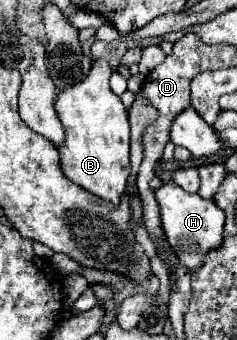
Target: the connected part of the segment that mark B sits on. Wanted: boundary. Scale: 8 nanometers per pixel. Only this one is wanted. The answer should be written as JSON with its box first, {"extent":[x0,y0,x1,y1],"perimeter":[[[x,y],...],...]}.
{"extent":[55,59,131,205],"perimeter":[[[95,59],[91,71],[85,77],[85,81],[79,81],[77,85],[57,93],[55,111],[61,119],[63,129],[65,129],[65,139],[63,139],[61,145],[57,145],[57,149],[59,149],[59,155],[61,155],[61,171],[69,181],[73,181],[79,187],[87,189],[89,193],[101,197],[103,201],[111,201],[113,205],[119,205],[121,195],[125,193],[125,187],[127,187],[127,177],[131,173],[129,119],[127,119],[125,105],[121,103],[121,99],[109,87],[111,73],[113,73],[113,69],[105,59]]]}

